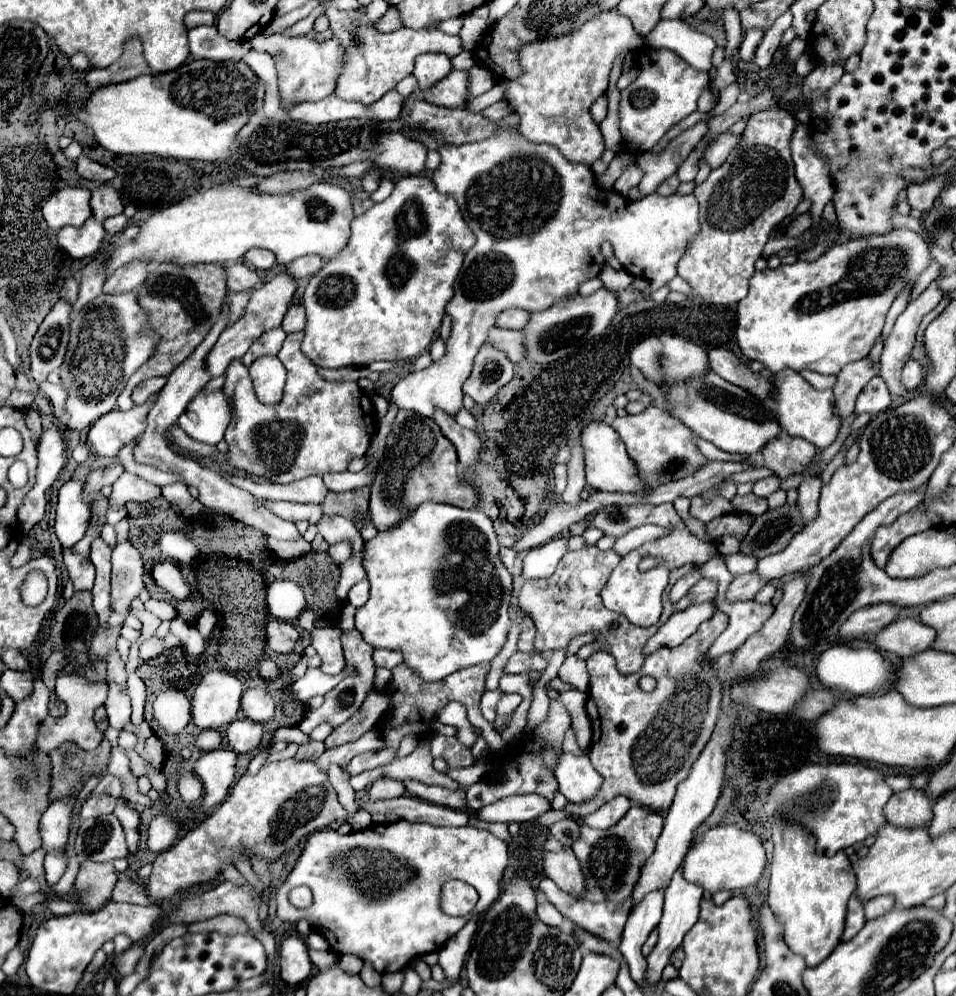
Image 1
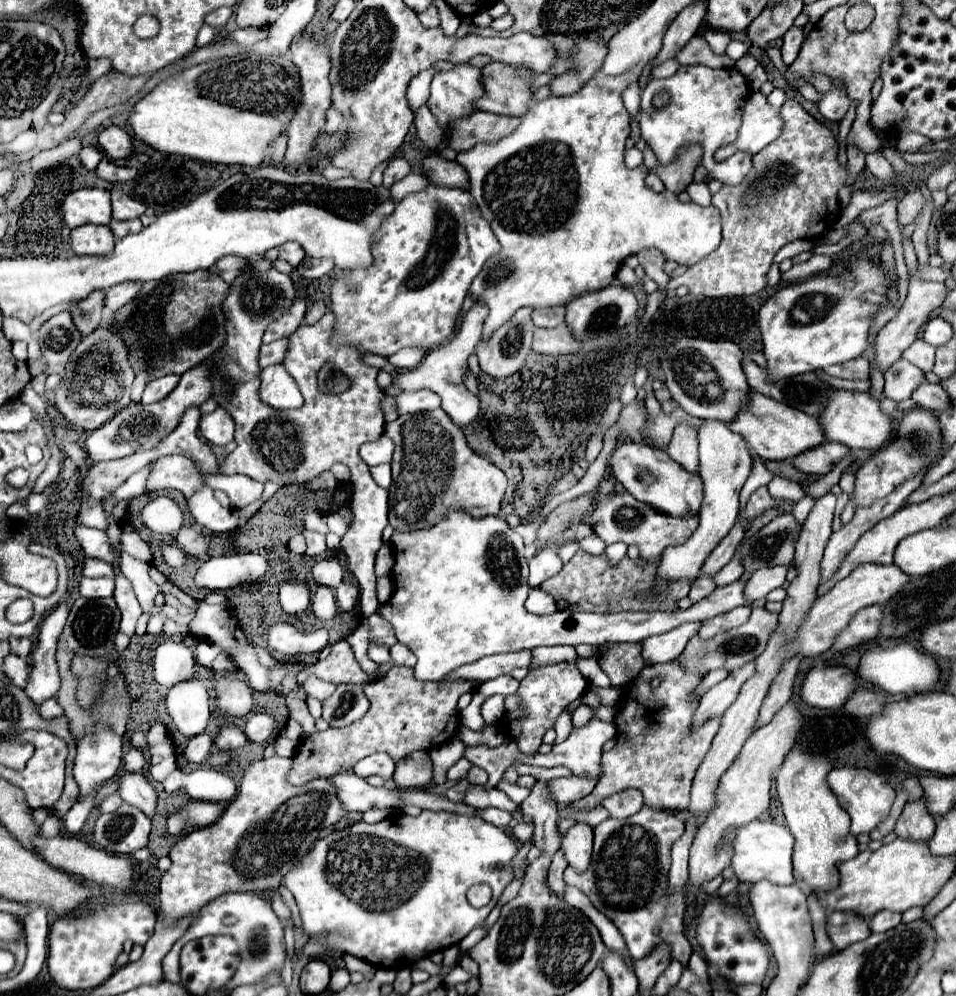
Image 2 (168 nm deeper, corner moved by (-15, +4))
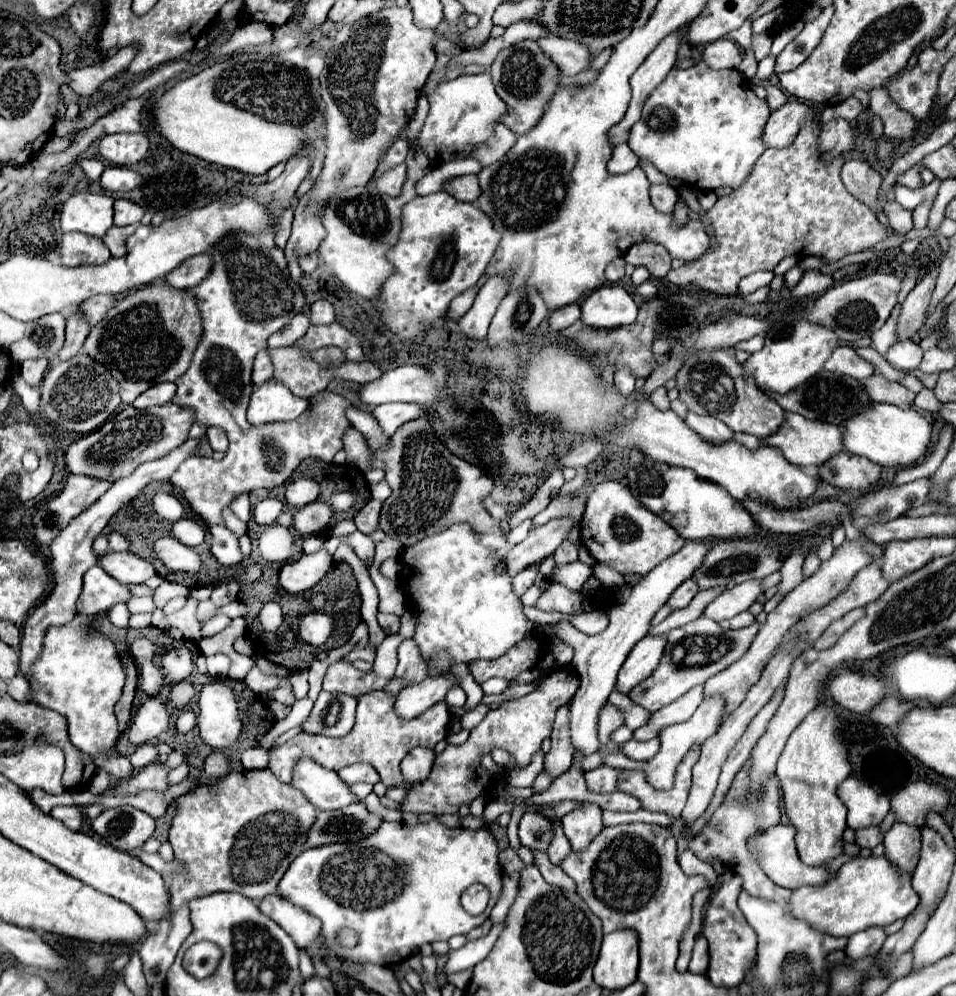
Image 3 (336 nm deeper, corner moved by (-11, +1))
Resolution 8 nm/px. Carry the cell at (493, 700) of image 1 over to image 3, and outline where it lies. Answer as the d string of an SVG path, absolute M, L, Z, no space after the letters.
M479 704L477 708L473 708L471 712L467 712L467 714L461 716L461 726L465 730L473 730L487 716L487 712L489 712L489 706L487 704Z

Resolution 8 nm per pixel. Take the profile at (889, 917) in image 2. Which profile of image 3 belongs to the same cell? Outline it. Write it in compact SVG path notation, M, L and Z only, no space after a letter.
M871 926L871 928L861 930L859 934L851 936L845 952L847 952L847 956L851 960L865 958L867 954L879 952L881 946L883 946L883 942L885 942L885 938L887 938L887 934L885 934L883 926Z

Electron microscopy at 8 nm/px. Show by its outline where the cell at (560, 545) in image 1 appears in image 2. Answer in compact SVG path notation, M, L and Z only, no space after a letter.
M547 545L529 561L529 577L527 577L529 587L541 585L545 579L553 577L563 567L557 551L559 545Z

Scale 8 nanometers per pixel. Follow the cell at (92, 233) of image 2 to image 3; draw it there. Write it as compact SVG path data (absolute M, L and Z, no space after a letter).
M69 232L63 234L61 240L61 264L63 266L79 266L79 264L101 264L111 258L107 246L101 238Z

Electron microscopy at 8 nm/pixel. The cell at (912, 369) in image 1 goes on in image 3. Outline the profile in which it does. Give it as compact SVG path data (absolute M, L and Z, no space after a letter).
M903 340L903 342L895 342L889 348L885 358L889 360L889 364L893 364L901 370L915 370L923 358L923 350L913 340Z

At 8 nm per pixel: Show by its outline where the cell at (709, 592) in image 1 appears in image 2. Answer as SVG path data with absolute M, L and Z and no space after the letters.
M697 577L693 583L691 583L691 591L689 591L689 599L695 603L695 601L701 601L703 597L707 597L709 593L715 591L715 583L711 577Z

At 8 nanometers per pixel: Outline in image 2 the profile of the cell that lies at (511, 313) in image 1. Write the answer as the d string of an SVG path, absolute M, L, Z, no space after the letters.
M545 307L533 311L535 327L557 327L565 323L565 307Z

